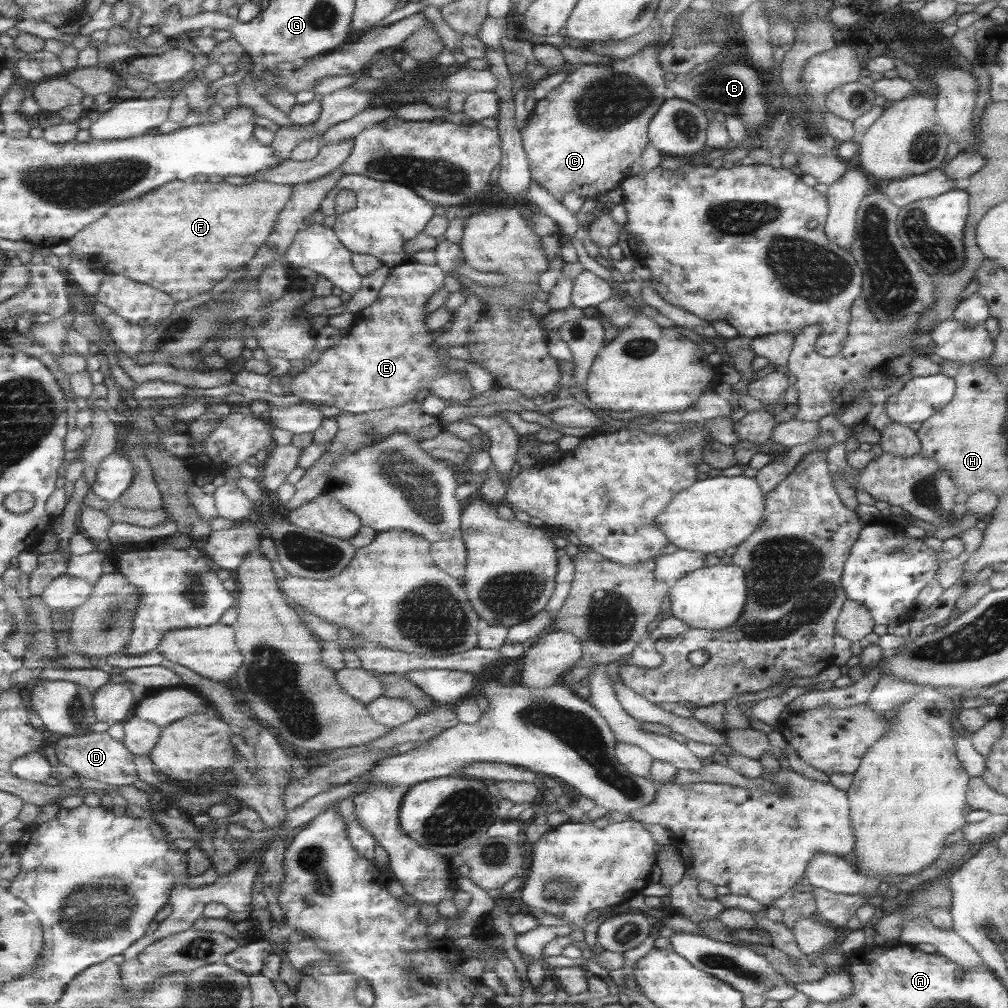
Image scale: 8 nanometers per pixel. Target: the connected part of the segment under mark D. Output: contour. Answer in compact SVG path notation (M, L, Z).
M93 731L92 734L84 736L64 736L56 745L56 753L60 762L72 767L84 781L92 778L112 786L126 786L138 782L139 769L135 753L124 741L115 740L107 731Z

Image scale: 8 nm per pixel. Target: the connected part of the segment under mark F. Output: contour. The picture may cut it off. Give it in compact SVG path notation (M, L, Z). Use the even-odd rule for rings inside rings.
M176 180L148 196L115 204L100 220L87 226L68 240L80 258L91 256L109 274L132 277L144 284L169 292L178 301L194 298L214 290L214 284L228 278L226 274L244 268L271 238L280 215L294 196L294 186L276 182L256 182L236 186L228 182Z

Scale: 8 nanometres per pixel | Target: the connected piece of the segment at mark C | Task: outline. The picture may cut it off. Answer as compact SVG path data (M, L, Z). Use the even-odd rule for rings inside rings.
M660 45L646 46L634 56L612 59L608 67L602 64L578 65L558 88L552 90L544 100L536 102L521 130L522 146L534 183L545 188L559 201L566 194L578 194L589 199L615 190L631 175L632 164L649 144L648 124L669 96L664 70L658 62L660 48Z

